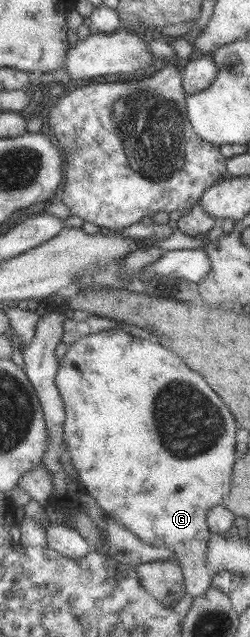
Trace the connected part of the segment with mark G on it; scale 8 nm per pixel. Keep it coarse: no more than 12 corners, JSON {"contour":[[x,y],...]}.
{"contour":[[157,341],[67,346],[63,442],[202,595],[234,419]]}

